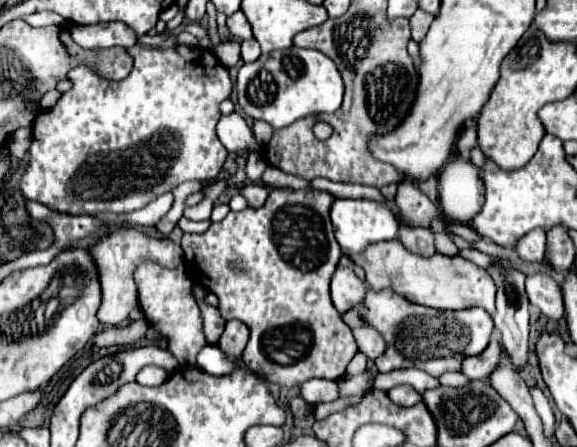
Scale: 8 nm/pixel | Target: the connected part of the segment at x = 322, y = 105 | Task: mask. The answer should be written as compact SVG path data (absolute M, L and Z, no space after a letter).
M290 47L286 51L272 51L268 55L260 55L258 61L242 65L240 75L236 79L236 93L238 93L238 105L250 119L266 121L272 129L280 129L280 127L288 127L290 123L294 123L302 117L334 113L342 103L344 83L330 57L326 57L324 53L320 53L316 49Z

